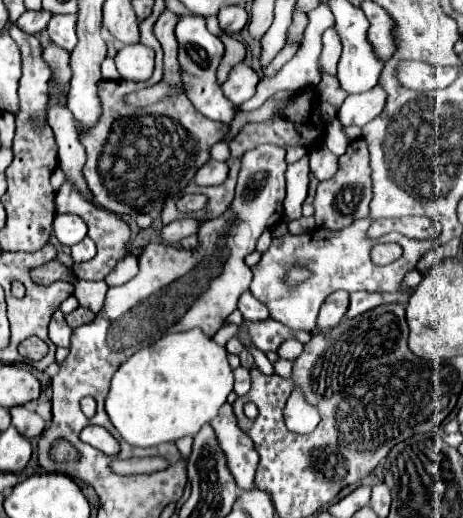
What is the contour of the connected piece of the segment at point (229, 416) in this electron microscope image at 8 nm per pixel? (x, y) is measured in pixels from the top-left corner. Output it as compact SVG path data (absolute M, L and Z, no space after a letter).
M225 403L219 409L219 415L211 419L211 427L215 429L217 441L227 457L227 467L235 477L239 489L251 489L259 455L253 447L253 441L239 429L237 419L233 415L233 407Z

